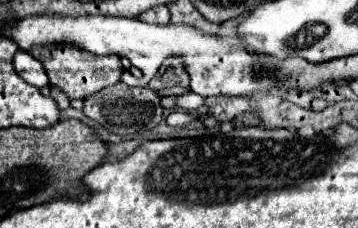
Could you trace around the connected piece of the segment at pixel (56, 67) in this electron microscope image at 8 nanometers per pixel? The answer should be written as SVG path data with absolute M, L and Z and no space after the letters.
M48 45L48 47L34 47L30 51L40 63L44 63L46 73L50 77L50 85L58 87L68 95L68 99L86 99L100 89L114 85L122 77L122 63L118 57L96 57L92 53L84 53L70 45Z

